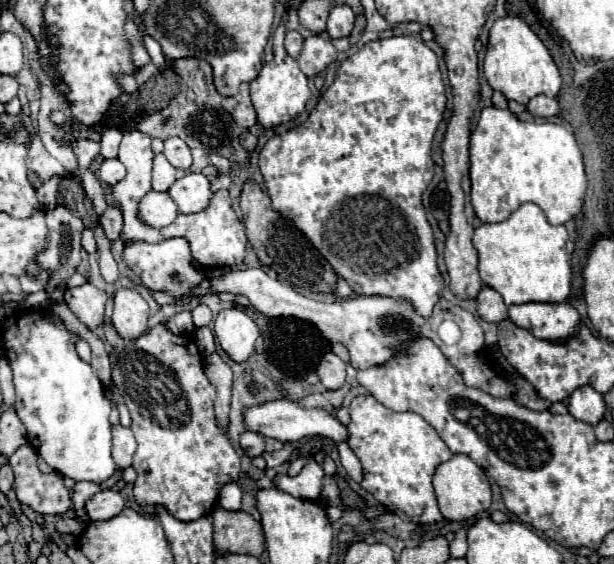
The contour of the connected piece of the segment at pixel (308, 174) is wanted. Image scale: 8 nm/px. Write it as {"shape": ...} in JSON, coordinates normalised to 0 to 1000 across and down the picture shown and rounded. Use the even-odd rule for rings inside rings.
{"shape":[[[640,64],[640,67],[627,67],[627,71],[598,74],[588,89],[581,89],[578,96],[572,96],[565,106],[555,110],[542,149],[526,163],[516,188],[503,202],[503,209],[477,230],[467,230],[461,238],[448,238],[425,262],[425,273],[422,273],[422,298],[425,298],[428,319],[432,319],[435,340],[441,348],[445,372],[454,376],[458,383],[471,387],[477,394],[477,401],[500,418],[500,426],[539,468],[546,486],[555,489],[559,496],[565,496],[565,504],[575,511],[578,521],[585,521],[585,525],[656,528],[669,539],[669,546],[682,560],[692,560],[692,564],[699,564],[705,557],[705,546],[718,532],[721,511],[725,511],[721,489],[718,489],[715,472],[712,472],[705,408],[702,408],[702,397],[695,394],[692,369],[686,362],[686,344],[699,330],[699,323],[705,316],[705,301],[708,301],[708,291],[705,291],[705,280],[702,280],[702,252],[705,252],[712,220],[721,213],[725,181],[728,181],[725,152],[721,152],[721,142],[718,142],[712,99],[689,78],[689,71],[682,71],[676,64]]]}

